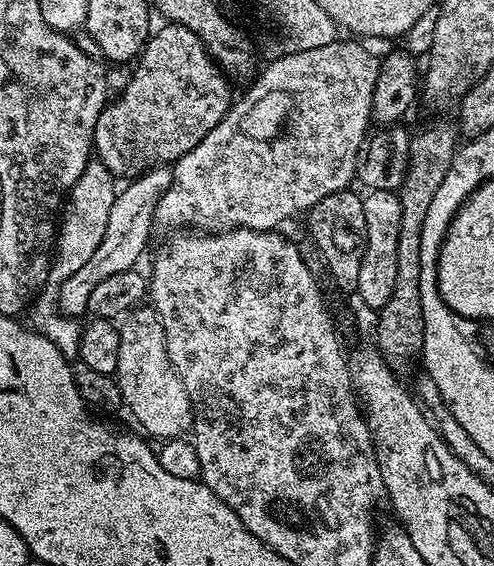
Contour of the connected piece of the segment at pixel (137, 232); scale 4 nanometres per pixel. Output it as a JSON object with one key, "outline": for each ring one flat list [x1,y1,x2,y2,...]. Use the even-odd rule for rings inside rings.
{"outline":[[168,166,151,167,148,171,136,176,125,188,117,191,117,200,111,205,111,217,107,217,107,233,103,233,103,241,99,241,99,249,91,253,87,265,83,269,71,273,67,281,60,284,56,292,57,305,70,317,84,316,89,310,89,298,95,285,103,281,103,277,111,277,111,273,123,273,134,270,138,266,137,258,145,251,149,243,149,234,155,228,157,203,163,193,171,185,173,172]]}

